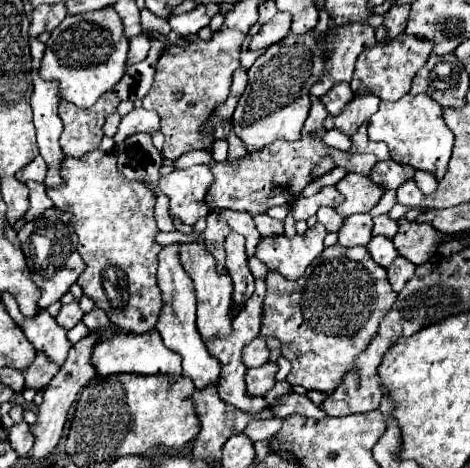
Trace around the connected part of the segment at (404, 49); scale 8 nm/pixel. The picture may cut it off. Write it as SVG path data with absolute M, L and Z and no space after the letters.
M399 34L393 40L383 40L363 50L355 64L355 74L351 80L351 90L355 94L377 94L381 100L399 100L403 94L409 92L411 80L417 70L427 62L431 56L433 42L425 42L425 38L413 38L411 34Z

